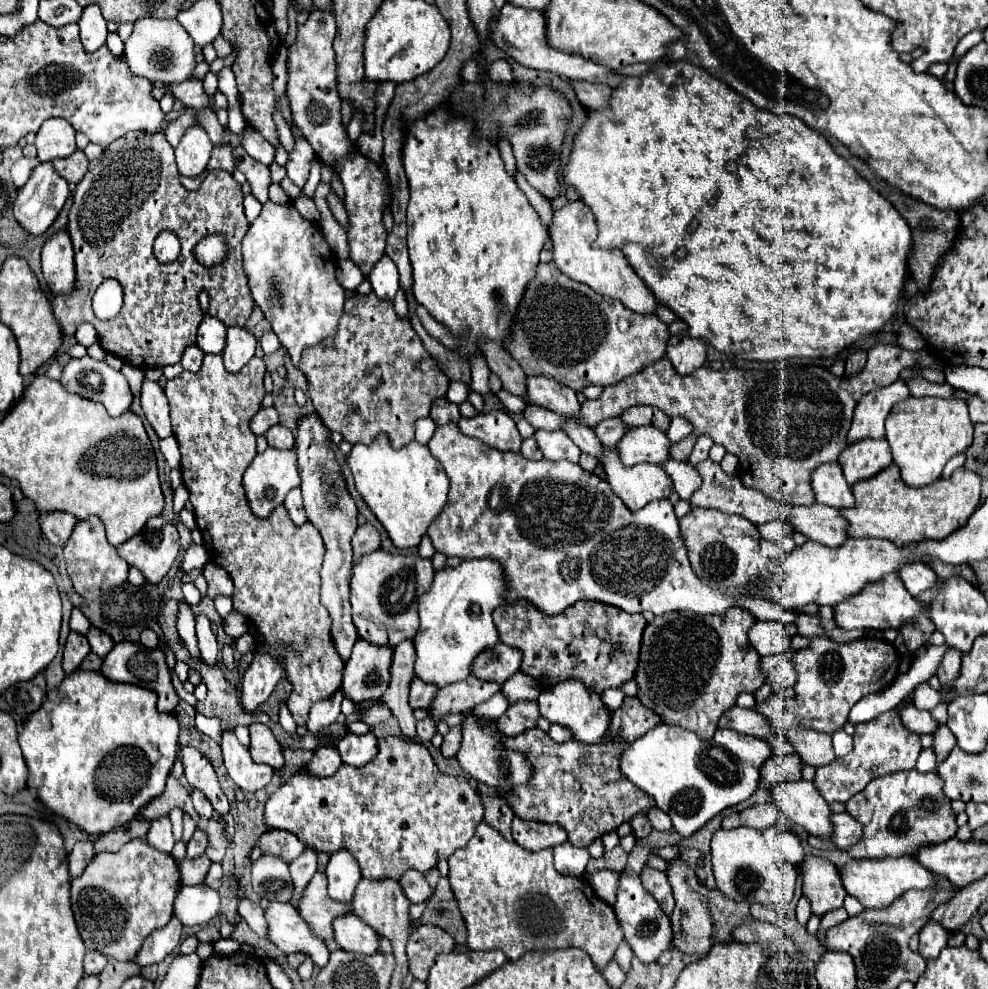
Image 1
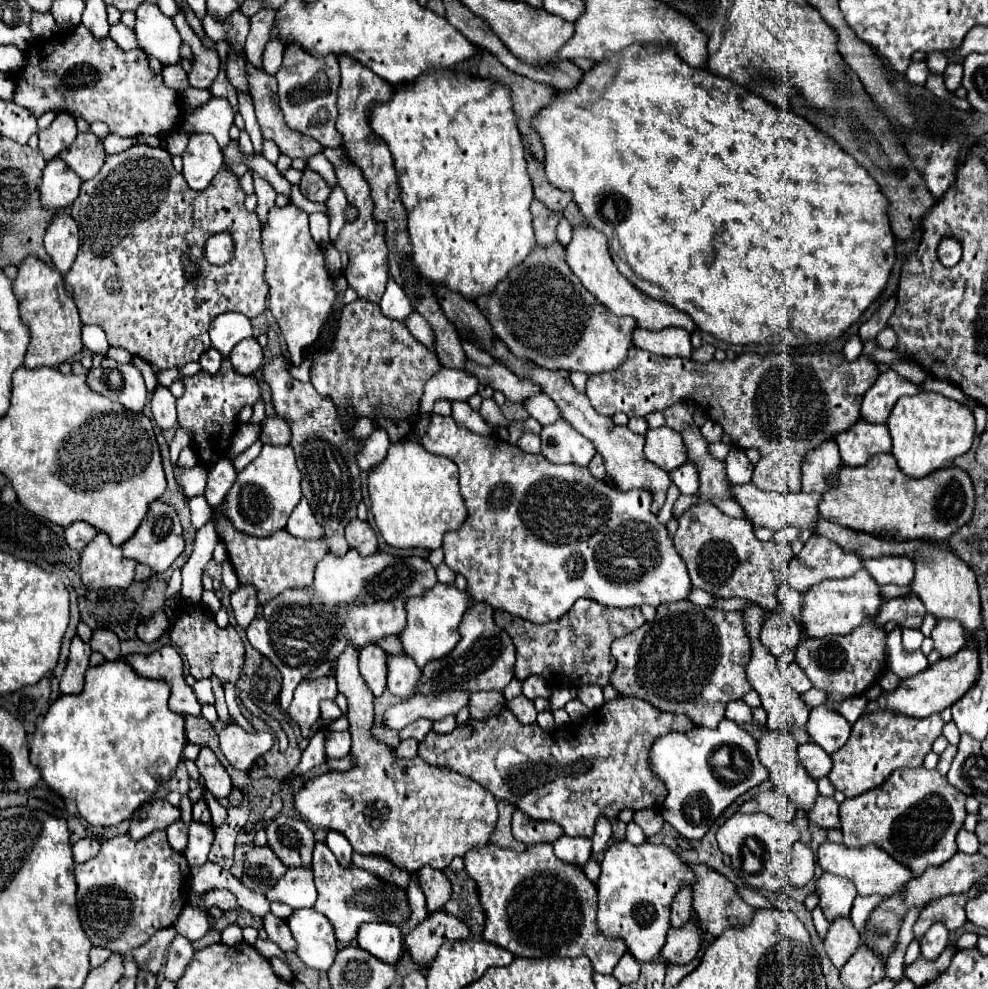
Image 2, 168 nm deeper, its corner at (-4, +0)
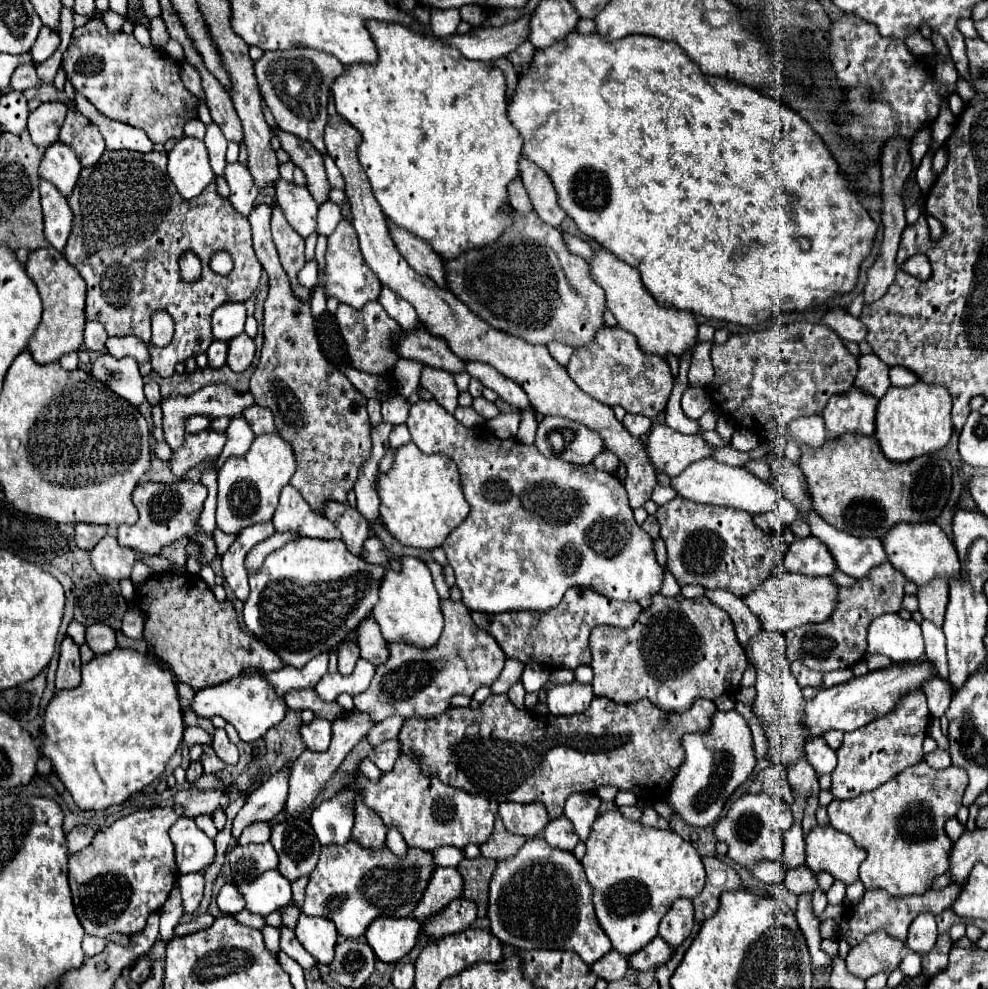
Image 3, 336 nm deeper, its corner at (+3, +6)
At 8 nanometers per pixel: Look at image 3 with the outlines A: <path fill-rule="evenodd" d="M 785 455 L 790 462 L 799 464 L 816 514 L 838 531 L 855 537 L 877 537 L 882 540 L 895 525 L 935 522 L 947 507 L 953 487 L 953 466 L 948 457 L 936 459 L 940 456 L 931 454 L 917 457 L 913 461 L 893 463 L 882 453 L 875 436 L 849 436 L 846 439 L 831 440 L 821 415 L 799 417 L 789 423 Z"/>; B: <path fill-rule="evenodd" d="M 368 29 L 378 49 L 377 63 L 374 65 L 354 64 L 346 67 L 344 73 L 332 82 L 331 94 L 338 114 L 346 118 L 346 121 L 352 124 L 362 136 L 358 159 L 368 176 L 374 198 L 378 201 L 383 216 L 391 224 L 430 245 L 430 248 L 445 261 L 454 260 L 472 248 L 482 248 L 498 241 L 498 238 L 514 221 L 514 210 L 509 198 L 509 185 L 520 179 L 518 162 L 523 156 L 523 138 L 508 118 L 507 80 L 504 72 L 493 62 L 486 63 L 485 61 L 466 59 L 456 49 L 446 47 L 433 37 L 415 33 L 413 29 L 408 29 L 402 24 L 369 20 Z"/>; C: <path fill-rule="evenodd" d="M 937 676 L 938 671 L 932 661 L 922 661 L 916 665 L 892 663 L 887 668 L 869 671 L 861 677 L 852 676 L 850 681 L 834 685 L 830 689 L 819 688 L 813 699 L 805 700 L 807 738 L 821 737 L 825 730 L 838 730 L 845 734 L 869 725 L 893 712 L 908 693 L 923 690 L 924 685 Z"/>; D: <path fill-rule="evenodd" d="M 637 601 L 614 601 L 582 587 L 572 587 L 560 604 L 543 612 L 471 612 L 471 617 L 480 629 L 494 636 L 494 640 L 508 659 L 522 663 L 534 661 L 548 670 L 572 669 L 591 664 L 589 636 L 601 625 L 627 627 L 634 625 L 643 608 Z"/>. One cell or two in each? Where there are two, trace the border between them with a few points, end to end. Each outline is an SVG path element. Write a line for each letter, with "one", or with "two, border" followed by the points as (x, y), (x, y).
A: two, border (829, 438), (818, 448), (804, 446), (800, 450), (799, 463)
B: one
C: one
D: one

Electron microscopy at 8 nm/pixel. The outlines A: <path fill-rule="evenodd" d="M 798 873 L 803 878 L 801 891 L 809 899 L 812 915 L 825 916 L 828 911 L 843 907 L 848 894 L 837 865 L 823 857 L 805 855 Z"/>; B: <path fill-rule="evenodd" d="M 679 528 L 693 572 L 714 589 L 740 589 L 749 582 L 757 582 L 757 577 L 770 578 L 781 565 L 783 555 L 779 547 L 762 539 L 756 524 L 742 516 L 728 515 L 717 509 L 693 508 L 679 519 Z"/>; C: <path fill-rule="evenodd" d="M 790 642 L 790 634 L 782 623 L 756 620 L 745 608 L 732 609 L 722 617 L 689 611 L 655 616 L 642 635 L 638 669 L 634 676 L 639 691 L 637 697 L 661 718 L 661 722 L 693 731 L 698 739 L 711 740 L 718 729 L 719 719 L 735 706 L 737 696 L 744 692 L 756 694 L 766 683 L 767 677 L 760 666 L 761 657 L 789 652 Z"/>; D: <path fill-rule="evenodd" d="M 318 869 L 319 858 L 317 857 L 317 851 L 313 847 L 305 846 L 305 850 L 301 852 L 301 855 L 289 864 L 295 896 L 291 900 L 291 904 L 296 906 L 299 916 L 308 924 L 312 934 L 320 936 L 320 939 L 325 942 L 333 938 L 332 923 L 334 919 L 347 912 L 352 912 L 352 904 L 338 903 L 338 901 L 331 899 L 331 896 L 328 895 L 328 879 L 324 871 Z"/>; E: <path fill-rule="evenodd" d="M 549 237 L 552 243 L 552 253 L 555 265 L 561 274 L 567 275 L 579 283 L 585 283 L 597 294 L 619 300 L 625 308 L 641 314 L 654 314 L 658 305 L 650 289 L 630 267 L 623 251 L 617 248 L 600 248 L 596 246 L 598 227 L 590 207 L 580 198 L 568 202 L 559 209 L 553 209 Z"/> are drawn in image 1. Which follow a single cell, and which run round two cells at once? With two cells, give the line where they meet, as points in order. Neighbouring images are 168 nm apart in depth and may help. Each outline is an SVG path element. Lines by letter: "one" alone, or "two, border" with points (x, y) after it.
A: one
B: one
C: two, border (756, 620), (748, 630), (747, 637), (750, 644), (761, 656)
D: two, border (317, 869), (298, 897), (297, 905)
E: one

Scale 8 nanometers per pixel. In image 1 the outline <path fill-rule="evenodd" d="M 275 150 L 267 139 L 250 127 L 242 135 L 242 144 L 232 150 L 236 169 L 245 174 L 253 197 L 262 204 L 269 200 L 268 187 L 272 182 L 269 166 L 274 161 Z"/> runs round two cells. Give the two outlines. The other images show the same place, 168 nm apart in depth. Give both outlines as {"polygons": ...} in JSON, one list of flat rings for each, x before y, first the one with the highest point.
{"polygons":[[[250,127,245,129,245,133,242,135,242,144,245,151,253,159,257,159,263,165,271,166,271,163,274,161,276,148,267,139,263,138,259,132,256,132,256,129]],[[243,144,238,145,232,150,232,156,236,169,245,174,253,197,262,204,267,202,269,200,268,187,272,182,269,166,263,165,257,159,253,159,245,151]]]}

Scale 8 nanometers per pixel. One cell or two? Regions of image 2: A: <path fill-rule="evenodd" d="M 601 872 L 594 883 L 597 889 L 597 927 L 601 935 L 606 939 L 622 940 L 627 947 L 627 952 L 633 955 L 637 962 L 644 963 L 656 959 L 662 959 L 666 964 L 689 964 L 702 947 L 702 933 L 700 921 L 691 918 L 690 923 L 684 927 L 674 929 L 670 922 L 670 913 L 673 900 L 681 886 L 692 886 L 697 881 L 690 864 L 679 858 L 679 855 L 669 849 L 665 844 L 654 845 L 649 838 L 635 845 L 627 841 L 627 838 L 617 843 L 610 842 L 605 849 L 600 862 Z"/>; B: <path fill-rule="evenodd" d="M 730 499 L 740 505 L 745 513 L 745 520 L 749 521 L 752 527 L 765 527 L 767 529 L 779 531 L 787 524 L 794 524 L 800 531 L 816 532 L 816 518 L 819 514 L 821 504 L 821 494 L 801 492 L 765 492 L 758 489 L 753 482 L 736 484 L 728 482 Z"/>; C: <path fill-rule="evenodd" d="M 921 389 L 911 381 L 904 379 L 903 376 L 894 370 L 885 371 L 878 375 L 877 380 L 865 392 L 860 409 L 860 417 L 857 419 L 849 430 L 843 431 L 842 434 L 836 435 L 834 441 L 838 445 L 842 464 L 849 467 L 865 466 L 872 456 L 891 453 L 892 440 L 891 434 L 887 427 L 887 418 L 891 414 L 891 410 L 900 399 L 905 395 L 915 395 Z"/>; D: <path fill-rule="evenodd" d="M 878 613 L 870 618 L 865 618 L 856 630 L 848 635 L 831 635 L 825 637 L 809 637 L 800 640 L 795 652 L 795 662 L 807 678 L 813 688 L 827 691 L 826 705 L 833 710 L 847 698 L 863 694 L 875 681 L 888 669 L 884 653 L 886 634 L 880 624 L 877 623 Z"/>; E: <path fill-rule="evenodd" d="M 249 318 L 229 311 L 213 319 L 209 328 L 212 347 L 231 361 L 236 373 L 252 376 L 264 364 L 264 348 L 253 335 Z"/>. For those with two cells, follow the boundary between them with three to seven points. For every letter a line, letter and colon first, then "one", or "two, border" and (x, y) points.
A: two, border (671, 928), (665, 935), (659, 958)
B: one
C: two, border (860, 417), (868, 422), (883, 422), (885, 424)
D: one
E: two, border (251, 336), (243, 338), (230, 351), (228, 358)

